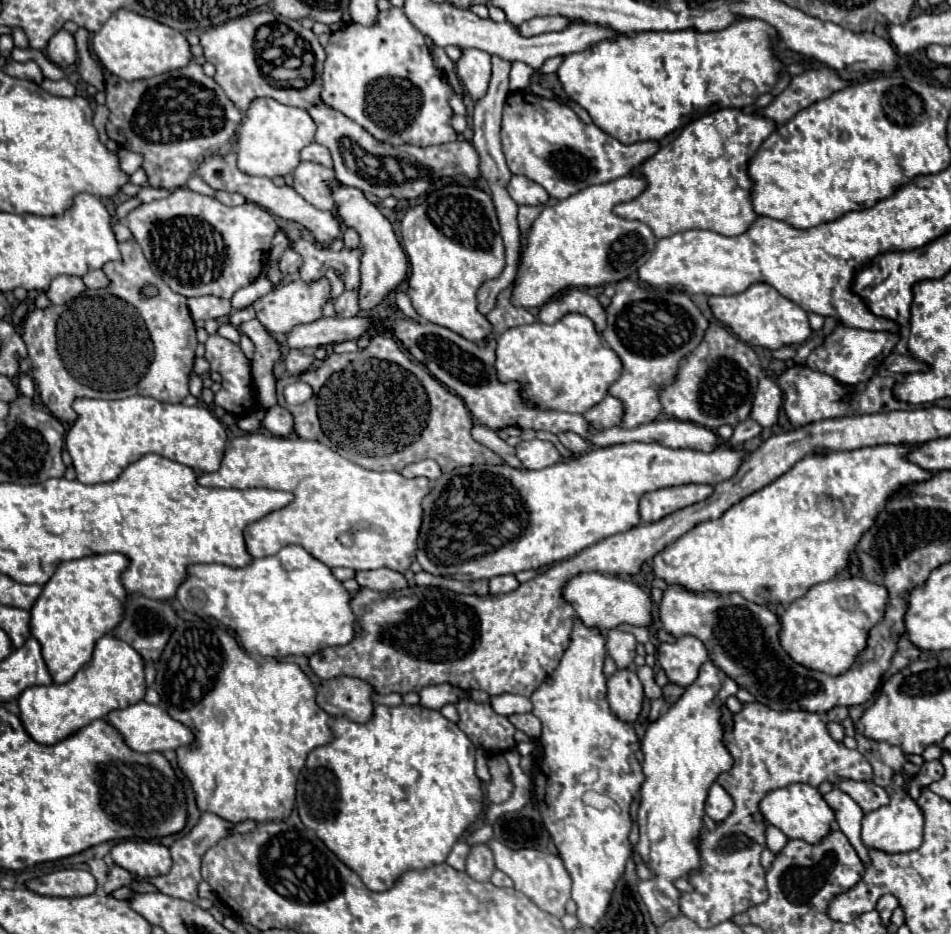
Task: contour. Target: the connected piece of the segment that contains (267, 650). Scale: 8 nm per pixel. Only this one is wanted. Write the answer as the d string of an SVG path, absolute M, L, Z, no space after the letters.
M285 546L273 556L255 558L243 568L231 568L225 564L193 564L187 568L187 578L177 588L177 600L183 610L201 616L215 618L227 626L253 656L283 658L283 656L311 656L325 646L341 646L353 638L355 616L349 608L349 592L331 574L331 570L305 552L301 546Z

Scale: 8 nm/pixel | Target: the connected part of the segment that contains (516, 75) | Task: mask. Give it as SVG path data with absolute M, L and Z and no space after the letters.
M513 62L511 64L511 90L527 90L527 86L531 84L533 72L535 70L525 62Z

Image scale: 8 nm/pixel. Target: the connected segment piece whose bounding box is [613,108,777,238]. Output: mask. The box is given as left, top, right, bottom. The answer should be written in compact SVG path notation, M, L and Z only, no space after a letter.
M723 108L687 124L673 142L661 146L657 154L633 170L633 174L645 178L647 188L635 200L617 204L613 212L647 224L655 238L697 228L723 236L743 234L757 218L755 212L751 216L747 162L775 128L775 122L737 108Z

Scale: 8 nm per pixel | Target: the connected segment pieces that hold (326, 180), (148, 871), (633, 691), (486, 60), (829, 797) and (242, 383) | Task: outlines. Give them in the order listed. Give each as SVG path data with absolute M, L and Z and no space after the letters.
M301 162L297 170L293 170L293 188L317 210L335 208L335 202L329 194L331 182L335 182L333 170L317 162Z
M123 840L111 848L111 858L117 866L141 878L167 874L171 868L169 848L157 842Z
M617 670L611 678L607 678L607 700L611 712L627 724L635 724L643 706L643 684L631 670Z
M467 48L457 62L457 78L473 102L479 102L491 82L491 56L483 50Z
M833 788L823 798L829 804L829 808L835 812L835 822L839 824L839 830L849 838L859 858L865 864L869 864L867 848L861 842L861 806L853 798L849 798L845 792L841 792L839 788Z
M213 334L205 342L205 358L217 362L215 370L221 374L221 390L215 394L215 404L229 414L241 416L257 406L251 388L251 366L245 354L231 340Z

